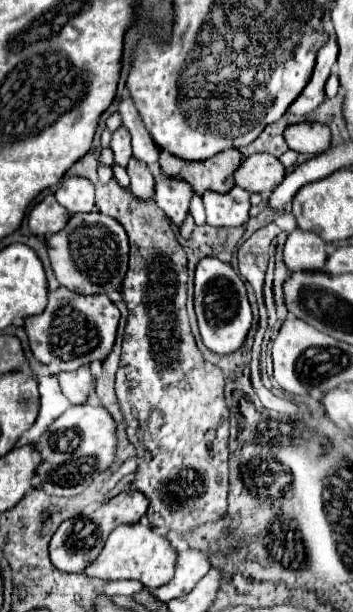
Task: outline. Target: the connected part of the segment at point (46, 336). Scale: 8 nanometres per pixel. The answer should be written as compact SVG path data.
M58 288L48 294L48 306L42 314L30 316L24 322L24 330L30 340L32 354L42 364L56 364L60 370L76 370L94 360L104 360L116 338L116 326L120 310L110 302L106 294L80 296L66 288Z

